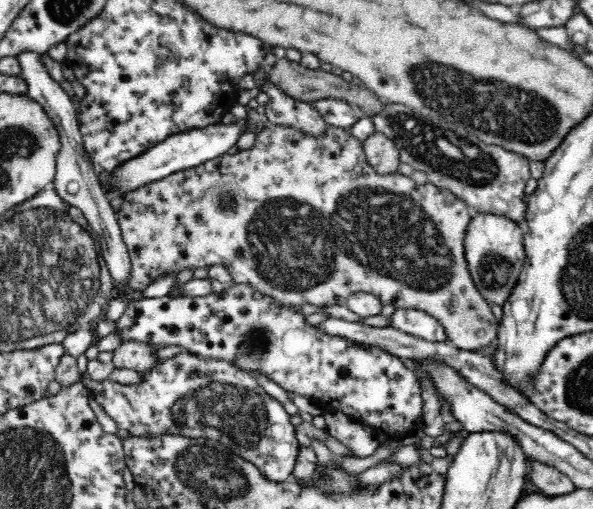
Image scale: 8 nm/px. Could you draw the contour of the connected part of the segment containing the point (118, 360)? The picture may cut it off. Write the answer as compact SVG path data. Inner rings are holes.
M127 339L116 350L114 350L113 363L115 369L129 368L147 373L149 370L160 368L167 360L157 360L155 352L163 348L151 341L140 341L140 339Z

